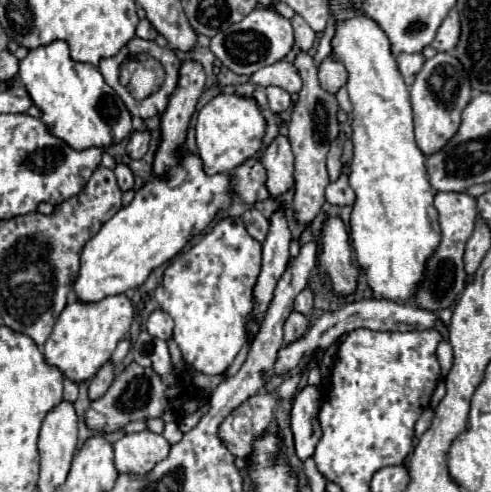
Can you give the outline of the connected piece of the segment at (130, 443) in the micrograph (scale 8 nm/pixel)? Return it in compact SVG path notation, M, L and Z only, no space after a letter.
M141 431L121 437L115 445L115 467L119 473L149 473L169 455L169 443L163 435Z

